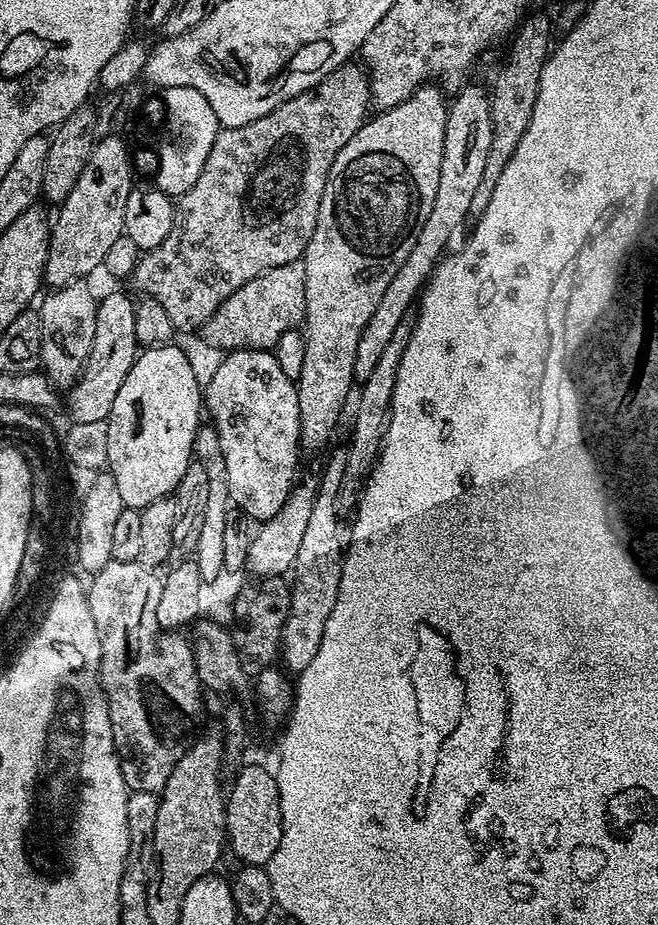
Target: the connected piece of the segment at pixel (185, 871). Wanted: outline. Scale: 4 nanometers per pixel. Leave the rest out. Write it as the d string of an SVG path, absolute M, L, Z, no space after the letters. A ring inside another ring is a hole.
M219 731L197 735L192 741L192 747L178 758L170 778L166 778L166 786L159 792L160 805L158 806L158 822L154 822L154 864L156 869L151 869L148 881L148 892L152 896L168 896L172 892L172 884L176 884L176 892L180 892L180 901L186 902L186 893L198 878L209 875L212 868L220 860L220 851L226 848L226 829L224 826L224 805L226 792L220 789L220 767L224 764L224 744L220 741Z

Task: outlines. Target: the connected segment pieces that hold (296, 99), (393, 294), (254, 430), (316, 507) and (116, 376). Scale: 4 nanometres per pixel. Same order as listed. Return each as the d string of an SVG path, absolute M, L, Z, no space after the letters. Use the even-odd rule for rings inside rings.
M355 63L341 64L316 87L283 100L273 112L246 126L219 129L204 162L204 172L178 200L176 264L172 264L174 244L169 239L162 242L162 246L143 253L130 277L130 283L140 294L162 304L176 330L195 333L240 286L272 267L303 257L314 234L318 206L328 185L334 158L338 158L346 142L358 134L370 116L368 73Z
M466 86L455 98L454 102L449 103L446 130L443 134L442 165L439 170L438 189L434 194L434 206L430 206L430 214L418 234L418 242L414 242L414 250L410 250L410 258L394 274L394 282L386 288L386 294L382 296L382 302L378 304L378 310L370 318L366 330L356 347L356 371L354 373L357 381L363 382L378 366L378 358L382 358L382 350L386 350L386 342L390 342L390 334L394 334L394 326L402 322L402 318L409 315L411 306L417 299L418 293L427 284L429 276L432 275L438 261L445 255L448 243L452 240L452 235L464 224L464 219L468 216L468 211L472 208L472 203L477 203L478 197L475 189L480 183L484 165L486 163L490 142L493 138L493 126L491 120L491 106L489 93L486 88L480 86Z
M238 349L229 351L225 355L224 361L217 366L209 378L208 384L203 389L202 396L206 401L206 412L212 415L210 420L211 427L215 428L220 445L222 446L222 458L226 458L226 482L228 483L228 498L233 505L236 504L255 522L263 522L274 518L274 514L278 514L278 510L282 510L284 503L288 501L289 496L293 495L292 479L296 476L296 463L302 457L302 449L300 447L300 411L298 410L298 394L296 393L297 385L290 378L286 378L286 373L282 371L282 366L278 366L278 358L275 351L264 351L262 349Z
M344 446L334 448L331 449L332 457L324 468L320 489L314 492L306 534L302 534L302 546L298 546L298 558L290 576L292 597L284 627L282 664L284 660L283 667L292 674L306 670L306 666L310 666L314 659L314 654L318 654L318 642L322 642L326 618L330 618L330 610L334 610L334 602L338 602L338 582L342 578L346 544L343 539L340 541L342 513L336 499L342 490L342 478L346 474L348 449Z
M112 292L109 296L99 297L96 310L102 322L94 331L93 348L89 352L79 380L67 393L68 400L72 403L71 419L75 423L97 420L100 416L107 420L110 410L114 410L114 398L118 398L118 390L122 390L122 382L126 382L126 374L130 374L138 355L134 300L124 292Z

